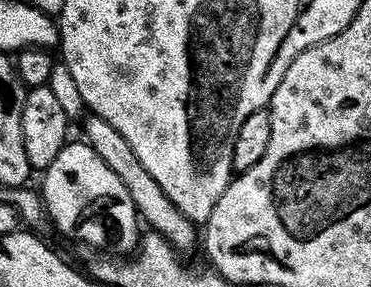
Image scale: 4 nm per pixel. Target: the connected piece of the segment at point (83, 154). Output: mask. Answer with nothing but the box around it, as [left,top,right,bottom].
[39,143,139,255]

